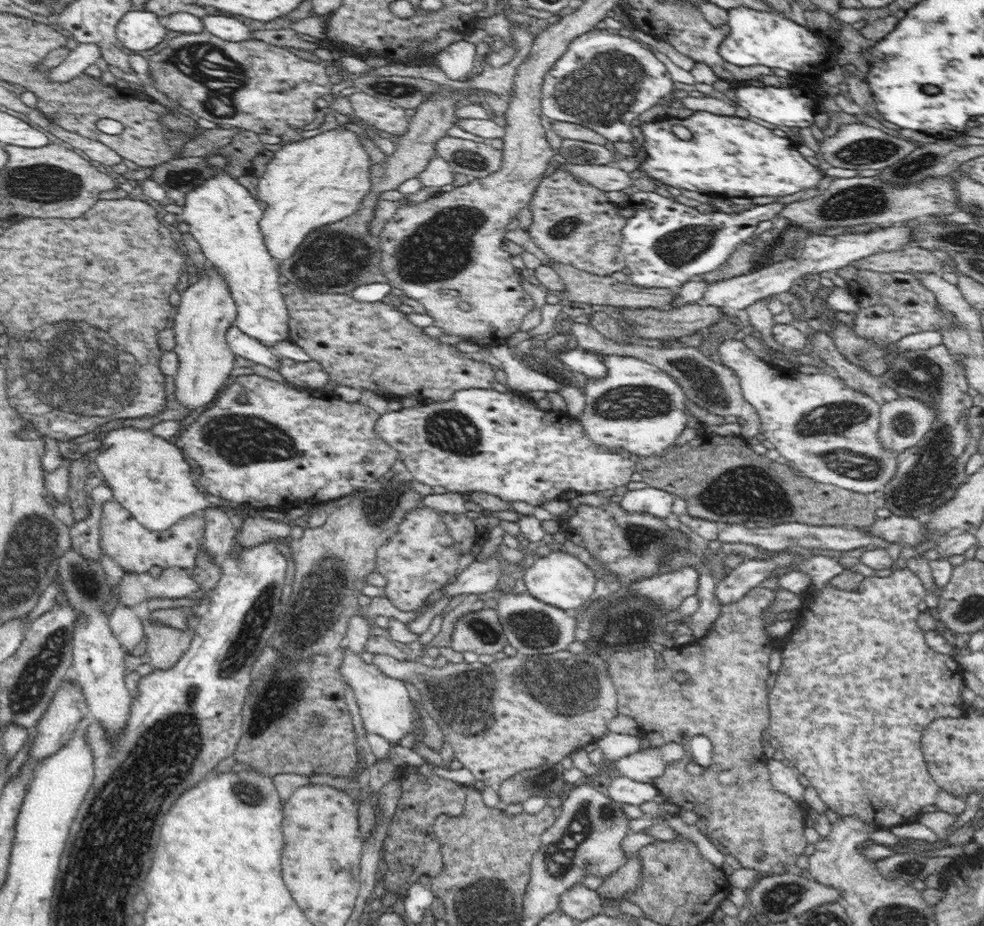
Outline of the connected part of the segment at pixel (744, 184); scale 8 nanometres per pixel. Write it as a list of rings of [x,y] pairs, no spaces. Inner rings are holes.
[[[694,112],[687,118],[662,117],[651,122],[639,124],[644,134],[644,150],[646,159],[637,164],[639,170],[645,171],[650,178],[655,178],[667,186],[684,188],[684,190],[710,190],[702,194],[722,194],[722,196],[786,196],[807,188],[817,186],[823,178],[823,172],[808,163],[798,151],[798,144],[774,136],[768,128],[754,124],[752,120],[736,118],[736,116],[718,116],[710,112]],[[672,126],[686,126],[692,132],[692,140],[676,138]]]

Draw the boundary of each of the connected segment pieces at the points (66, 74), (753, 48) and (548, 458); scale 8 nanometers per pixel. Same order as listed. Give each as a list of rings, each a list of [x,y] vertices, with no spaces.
[[[78,43],[76,49],[71,50],[61,64],[49,71],[47,78],[50,82],[68,82],[84,73],[88,66],[96,64],[100,57],[97,44]]]
[[[740,6],[728,9],[727,26],[730,34],[721,42],[718,52],[726,61],[737,67],[764,65],[788,70],[792,74],[791,87],[747,86],[734,88],[736,100],[750,116],[778,124],[778,126],[798,126],[806,128],[814,123],[814,115],[819,112],[823,96],[810,86],[815,80],[822,83],[820,74],[837,59],[838,48],[825,43],[820,36],[810,32],[798,22],[792,22],[787,16],[778,12],[757,11]]]
[[[471,388],[458,390],[450,400],[420,402],[415,407],[386,412],[380,415],[376,421],[375,433],[378,438],[387,442],[394,450],[397,450],[400,460],[406,465],[407,476],[418,482],[428,484],[428,486],[442,486],[447,492],[486,492],[492,496],[498,496],[504,502],[528,502],[534,507],[542,507],[549,500],[556,500],[559,497],[582,493],[611,493],[618,486],[626,486],[632,480],[632,474],[636,471],[636,463],[630,460],[629,455],[614,453],[614,451],[604,450],[602,445],[596,445],[584,431],[584,427],[578,423],[567,411],[544,412],[536,407],[535,402],[530,401],[526,396],[517,392],[498,392],[492,388],[479,389]]]

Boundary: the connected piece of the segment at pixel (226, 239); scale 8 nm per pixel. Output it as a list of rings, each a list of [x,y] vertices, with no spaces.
[[[222,153],[205,156],[205,162],[213,166],[215,175],[186,193],[183,213],[176,220],[190,227],[190,234],[202,248],[207,264],[224,277],[237,307],[233,324],[272,348],[278,341],[289,340],[289,313],[278,283],[281,274],[277,270],[278,262],[268,253],[260,231],[263,210],[256,197],[226,171],[226,164],[230,164],[228,160],[230,157]]]

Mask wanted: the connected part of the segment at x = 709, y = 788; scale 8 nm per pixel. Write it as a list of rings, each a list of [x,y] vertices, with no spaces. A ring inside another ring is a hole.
[[[756,586],[751,588],[740,600],[736,602],[725,604],[720,610],[720,616],[716,618],[713,628],[710,629],[706,635],[696,641],[682,646],[676,646],[671,649],[664,649],[661,652],[655,652],[652,647],[644,647],[638,650],[632,650],[632,652],[616,652],[608,658],[607,673],[610,675],[611,681],[614,682],[615,689],[618,690],[618,713],[619,715],[624,715],[631,717],[634,721],[638,722],[643,732],[643,742],[644,745],[648,747],[660,748],[670,743],[676,743],[681,745],[685,749],[684,756],[677,761],[668,764],[664,773],[656,778],[653,784],[657,787],[657,790],[662,794],[670,804],[676,804],[682,809],[693,809],[701,817],[706,818],[706,835],[715,838],[719,843],[724,845],[730,851],[730,855],[737,858],[741,863],[741,866],[746,869],[754,869],[758,871],[761,875],[779,875],[784,874],[789,871],[796,870],[796,862],[798,858],[803,855],[803,852],[808,845],[807,840],[804,835],[804,829],[806,828],[806,818],[808,815],[808,810],[804,810],[801,803],[797,800],[790,798],[787,794],[776,790],[776,787],[770,781],[768,761],[769,759],[763,753],[763,741],[762,735],[764,730],[767,730],[770,726],[770,708],[769,708],[769,691],[766,688],[766,679],[764,676],[769,676],[770,671],[768,663],[770,660],[770,654],[773,652],[775,638],[767,635],[764,628],[770,626],[762,619],[762,612],[772,604],[776,598],[776,590],[770,590],[765,587]],[[674,672],[688,672],[689,681],[685,683],[677,682],[674,679]],[[704,735],[710,739],[712,743],[711,752],[711,766],[709,769],[704,769],[704,771],[697,775],[691,776],[687,772],[687,766],[690,762],[694,761],[692,756],[690,741],[692,737]]]

